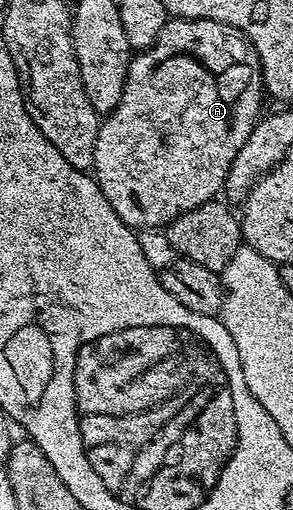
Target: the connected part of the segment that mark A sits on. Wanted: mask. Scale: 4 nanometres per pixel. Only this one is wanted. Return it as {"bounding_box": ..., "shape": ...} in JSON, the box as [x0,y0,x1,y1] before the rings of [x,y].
{"bounding_box":[91,18,263,229],"shape":[[[170,18],[163,33],[145,51],[134,54],[129,61],[129,72],[123,85],[122,99],[115,105],[112,112],[101,119],[101,128],[95,141],[95,161],[91,171],[97,180],[99,189],[103,189],[103,197],[115,209],[121,220],[134,229],[161,229],[191,209],[204,203],[214,202],[217,194],[222,194],[225,178],[231,169],[231,161],[235,161],[235,153],[243,149],[247,137],[251,137],[253,127],[262,118],[261,91],[263,95],[263,80],[261,78],[261,62],[251,45],[251,41],[239,29],[226,23],[211,21],[210,19],[179,19]]]}

